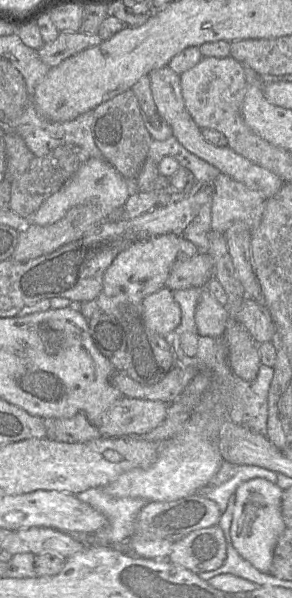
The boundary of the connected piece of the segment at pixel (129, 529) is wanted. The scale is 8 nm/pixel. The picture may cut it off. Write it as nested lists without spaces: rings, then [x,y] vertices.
[[[103,487],[88,488],[78,494],[78,498],[83,502],[91,505],[94,509],[102,513],[107,519],[107,526],[103,531],[93,534],[92,544],[108,544],[111,547],[122,550],[122,545],[127,543],[129,538],[134,535],[134,522],[147,501],[141,498],[115,498],[109,496]]]

